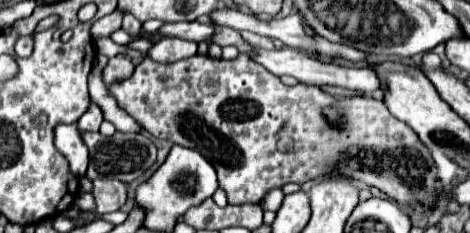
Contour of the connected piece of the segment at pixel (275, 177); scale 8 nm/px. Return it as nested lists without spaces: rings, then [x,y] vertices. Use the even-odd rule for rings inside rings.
[[[244,53],[232,61],[194,55],[170,65],[144,57],[130,79],[112,83],[108,91],[128,115],[142,123],[150,135],[200,151],[218,171],[218,183],[226,191],[228,203],[232,205],[260,203],[262,195],[270,187],[278,189],[290,179],[292,183],[302,185],[310,179],[338,173],[346,179],[378,187],[390,199],[420,213],[428,213],[438,207],[438,169],[432,161],[430,149],[410,127],[406,127],[406,123],[390,115],[382,101],[370,95],[338,97],[306,83],[288,87]],[[326,107],[334,107],[340,115],[344,115],[344,125],[330,123],[324,115]]]

